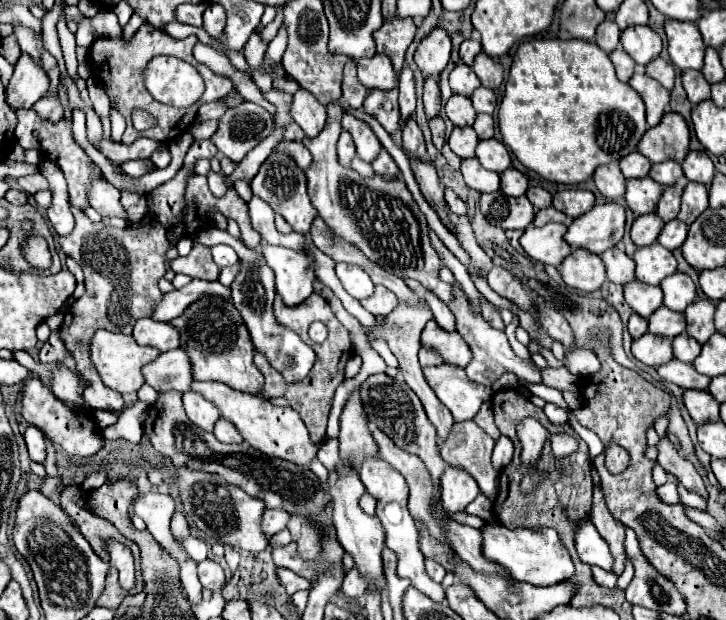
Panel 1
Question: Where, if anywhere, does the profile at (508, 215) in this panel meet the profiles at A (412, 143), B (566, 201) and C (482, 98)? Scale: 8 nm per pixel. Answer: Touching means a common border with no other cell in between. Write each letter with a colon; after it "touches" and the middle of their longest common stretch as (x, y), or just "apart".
A: apart
B: apart
C: apart

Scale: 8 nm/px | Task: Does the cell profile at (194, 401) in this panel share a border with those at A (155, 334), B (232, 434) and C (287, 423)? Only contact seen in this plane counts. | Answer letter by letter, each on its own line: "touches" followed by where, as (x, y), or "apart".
A: apart
B: touches (215, 422)
C: touches (208, 399)

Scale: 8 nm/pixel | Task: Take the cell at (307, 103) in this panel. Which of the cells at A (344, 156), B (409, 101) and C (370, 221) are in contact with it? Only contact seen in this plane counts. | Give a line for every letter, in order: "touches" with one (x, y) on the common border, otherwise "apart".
A: apart
B: apart
C: touches (323, 126)

